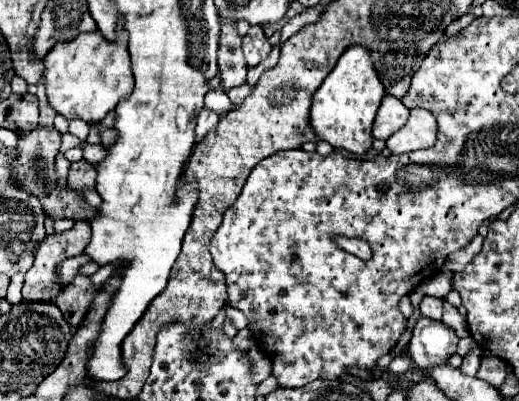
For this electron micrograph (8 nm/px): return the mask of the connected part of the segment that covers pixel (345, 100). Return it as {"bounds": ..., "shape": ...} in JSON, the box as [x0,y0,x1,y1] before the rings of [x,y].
{"bounds":[309,46,385,156],"shape":[[[363,46],[347,48],[341,54],[337,66],[323,80],[323,84],[319,86],[311,102],[309,124],[317,140],[325,140],[333,148],[341,148],[341,150],[363,156],[371,148],[371,142],[373,142],[371,124],[375,120],[375,112],[383,96],[385,96],[385,88],[371,64],[369,50]]]}

